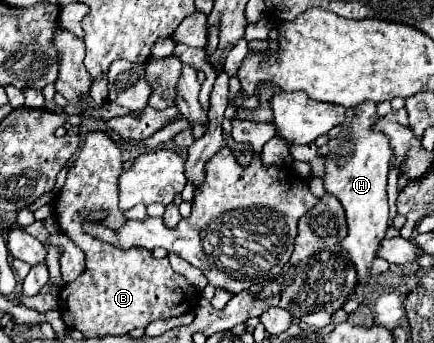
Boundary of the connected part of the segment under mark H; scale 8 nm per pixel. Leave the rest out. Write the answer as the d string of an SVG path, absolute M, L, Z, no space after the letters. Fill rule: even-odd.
M363 103L355 109L355 119L345 125L337 139L329 139L327 153L327 173L323 177L327 193L335 195L347 215L349 233L343 239L341 247L349 253L355 269L357 281L365 283L371 273L371 263L377 257L385 231L389 227L389 207L387 207L387 171L391 159L391 147L387 135L373 133L369 127L375 123L375 103Z

